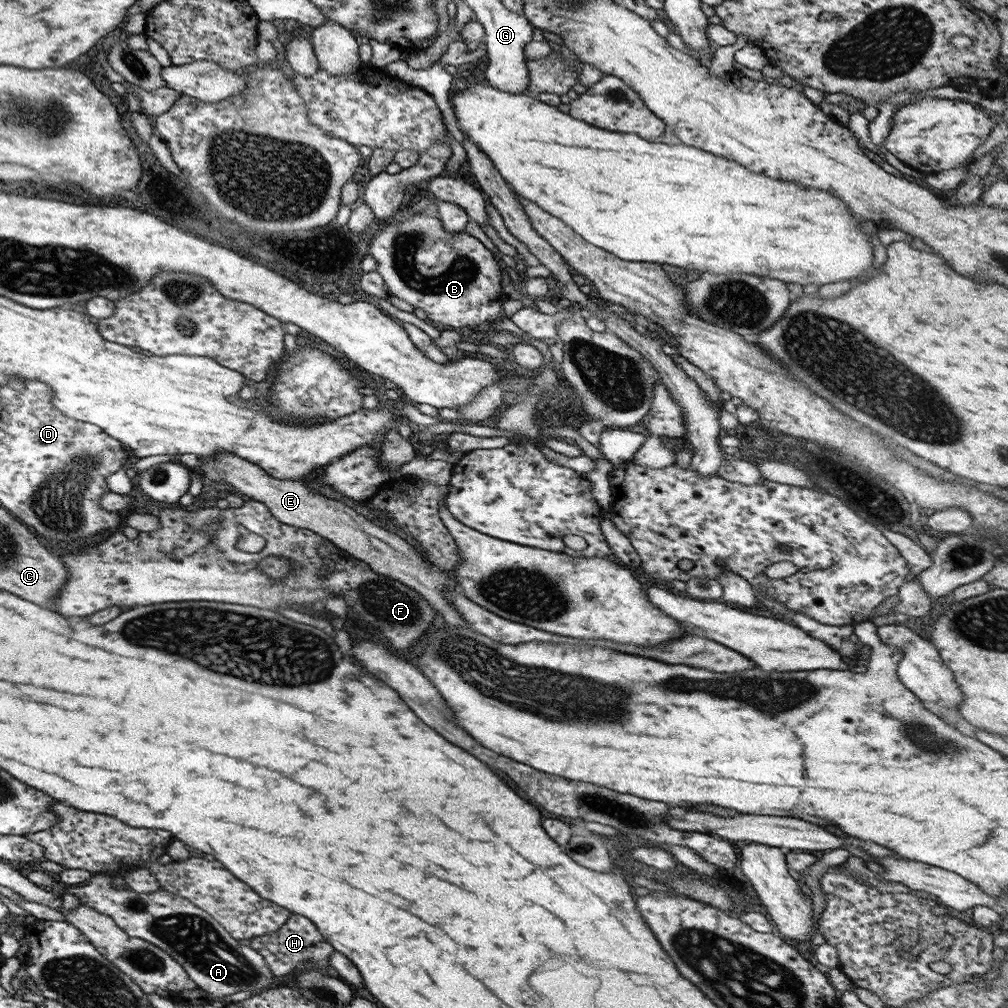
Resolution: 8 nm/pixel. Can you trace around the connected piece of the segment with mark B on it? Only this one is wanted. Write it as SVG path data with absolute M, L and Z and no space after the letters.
M413 212L403 220L381 226L370 241L367 255L375 259L375 271L381 275L389 294L408 302L414 309L423 310L433 322L458 330L461 326L474 328L487 323L493 326L505 317L502 303L506 297L501 291L501 267L478 239L465 230L457 234L445 232L439 218Z

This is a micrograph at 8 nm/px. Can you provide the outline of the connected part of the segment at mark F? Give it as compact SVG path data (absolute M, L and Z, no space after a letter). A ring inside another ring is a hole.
M248 499L240 508L203 508L195 512L180 509L163 509L157 515L159 527L153 531L139 532L138 536L129 540L121 531L115 531L105 536L100 542L81 549L63 551L59 560L67 568L66 580L61 590L55 596L51 610L63 616L87 616L97 610L111 605L122 609L133 606L147 606L161 604L161 602L183 602L183 600L207 600L207 602L227 602L227 604L241 604L241 606L255 606L255 608L295 608L310 612L311 610L324 610L323 602L329 594L339 595L343 598L347 610L359 616L359 620L367 622L371 628L381 630L389 644L395 650L407 650L413 640L417 640L433 620L433 608L429 608L427 600L419 596L415 590L388 578L379 576L368 565L356 557L348 555L337 548L326 538L312 533L305 528L297 528L279 522L269 513L269 510L259 501ZM219 523L219 530L213 536L203 532L203 525ZM237 524L245 530L261 536L265 545L257 553L244 552L235 547L239 538ZM269 555L283 555L291 561L291 570L285 574L281 581L271 581L267 574L259 568L259 561Z

